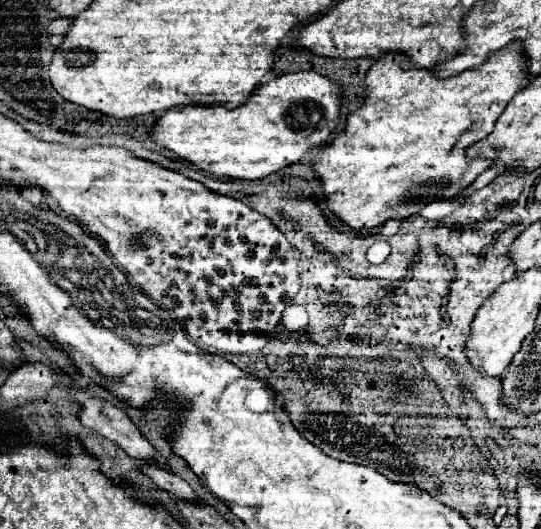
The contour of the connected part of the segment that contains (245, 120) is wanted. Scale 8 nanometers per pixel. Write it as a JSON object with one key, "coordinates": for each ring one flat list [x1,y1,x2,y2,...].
{"coordinates":[[315,71,289,73,269,83,263,83,251,93,251,97,243,105,235,109,225,109,221,105,171,107,159,119,155,119,149,135,163,149,173,151,181,161,189,161,201,171,213,173,217,177,227,177,227,179,255,181,287,165,297,163,303,155,307,155,311,149,323,145,329,139,329,135,333,133,333,129,329,129,333,127,331,119,337,119,335,115,339,115,341,109,341,99,337,91,339,91,337,83,329,81,327,77]]}

